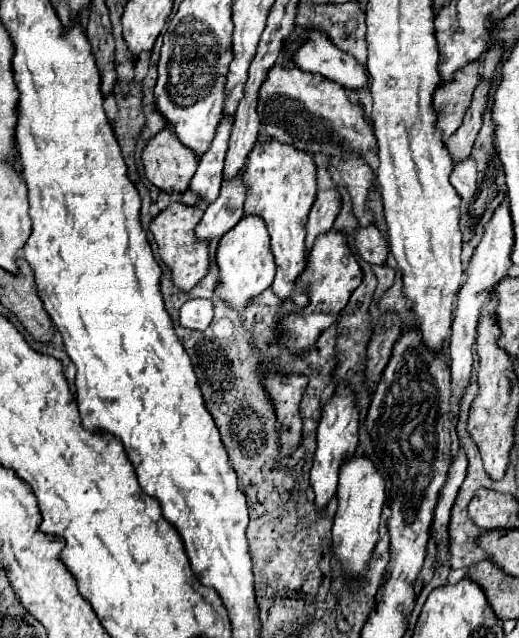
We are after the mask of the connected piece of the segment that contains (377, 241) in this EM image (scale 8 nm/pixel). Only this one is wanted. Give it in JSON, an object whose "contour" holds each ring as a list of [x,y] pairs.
{"contour":[[[358,226],[354,232],[354,242],[358,254],[370,264],[384,264],[388,256],[388,246],[376,226]]]}

